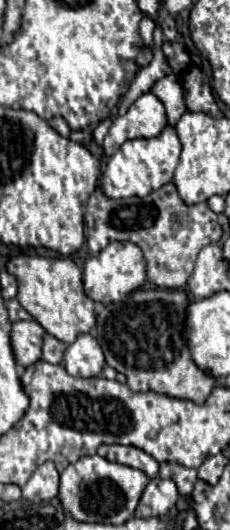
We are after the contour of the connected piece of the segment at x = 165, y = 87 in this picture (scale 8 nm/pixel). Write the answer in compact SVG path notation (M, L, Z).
M165 75L163 79L159 79L153 85L151 93L165 105L169 125L175 125L179 121L179 117L185 113L183 91L181 91L181 85L179 85L177 77L175 75Z

